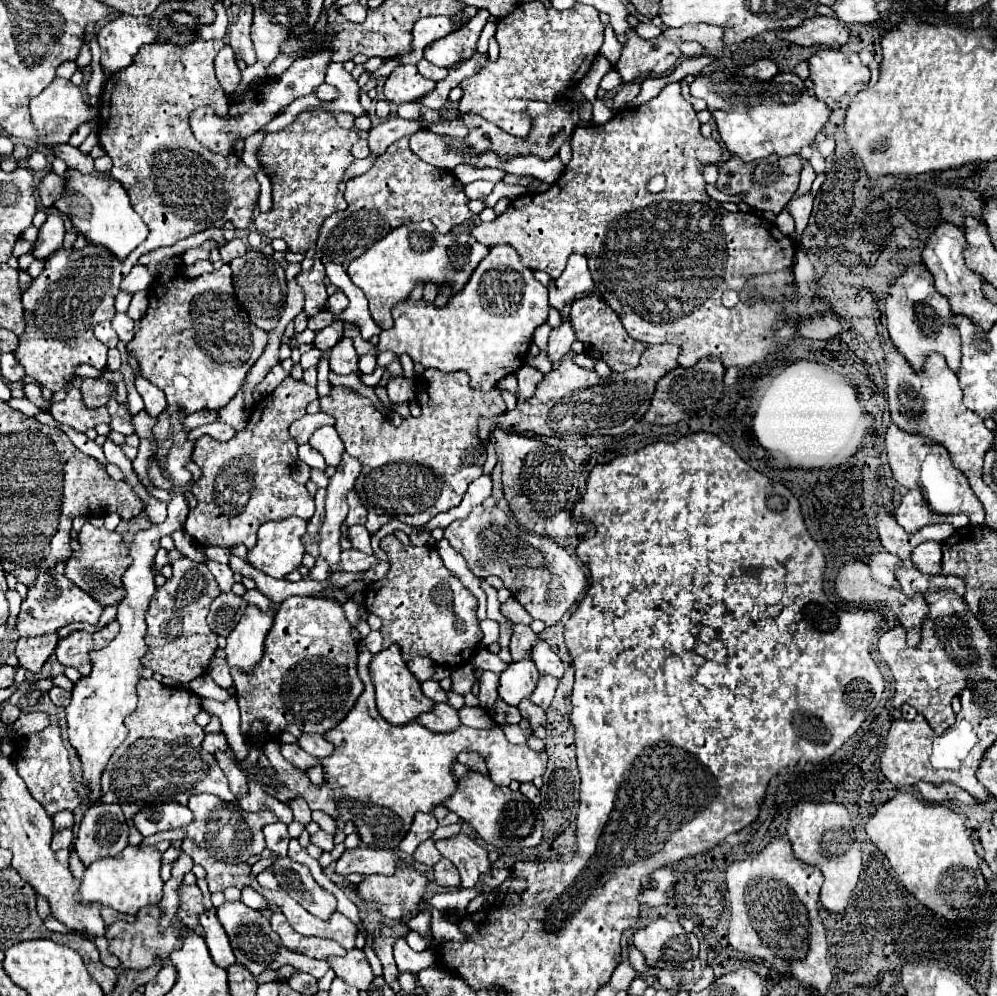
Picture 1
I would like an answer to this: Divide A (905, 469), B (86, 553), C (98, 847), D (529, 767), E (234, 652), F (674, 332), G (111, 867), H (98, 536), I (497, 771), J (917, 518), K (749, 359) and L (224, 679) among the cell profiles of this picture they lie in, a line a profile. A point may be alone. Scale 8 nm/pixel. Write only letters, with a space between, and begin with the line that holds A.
A
B H
C
D I
E
F K
G
J
L

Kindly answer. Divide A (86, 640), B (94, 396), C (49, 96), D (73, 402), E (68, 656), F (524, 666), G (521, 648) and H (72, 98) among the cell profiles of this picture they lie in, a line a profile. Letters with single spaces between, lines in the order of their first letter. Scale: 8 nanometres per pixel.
A E
B
C H
D
F
G

